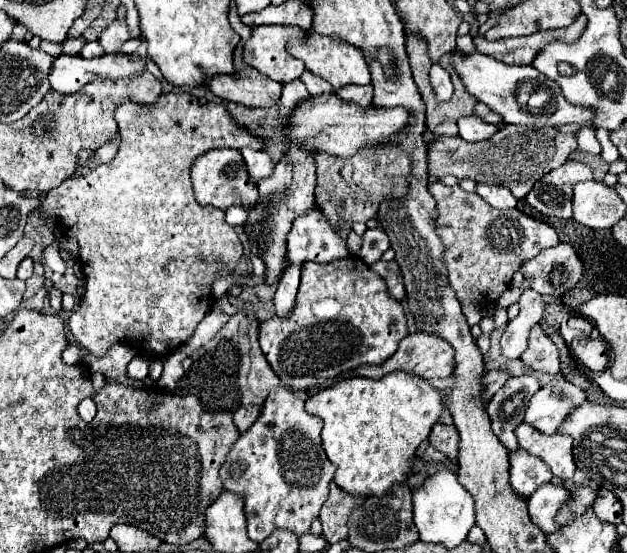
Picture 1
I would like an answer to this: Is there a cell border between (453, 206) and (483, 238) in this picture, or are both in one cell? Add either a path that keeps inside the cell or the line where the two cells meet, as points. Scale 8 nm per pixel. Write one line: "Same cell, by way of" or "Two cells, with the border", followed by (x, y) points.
Same cell, by way of (469, 211)

